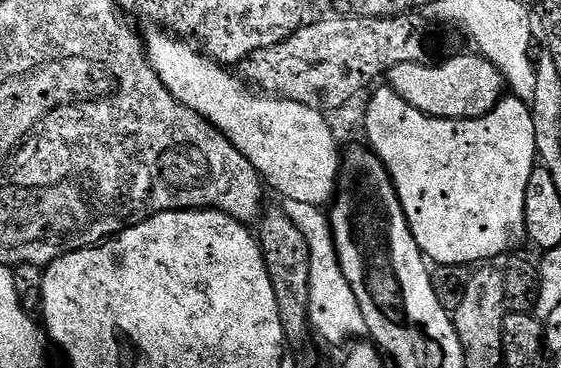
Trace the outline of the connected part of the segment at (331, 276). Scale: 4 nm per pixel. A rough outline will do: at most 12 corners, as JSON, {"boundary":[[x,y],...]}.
{"boundary":[[321,206],[282,208],[310,249],[308,320],[332,345],[368,332]]}

